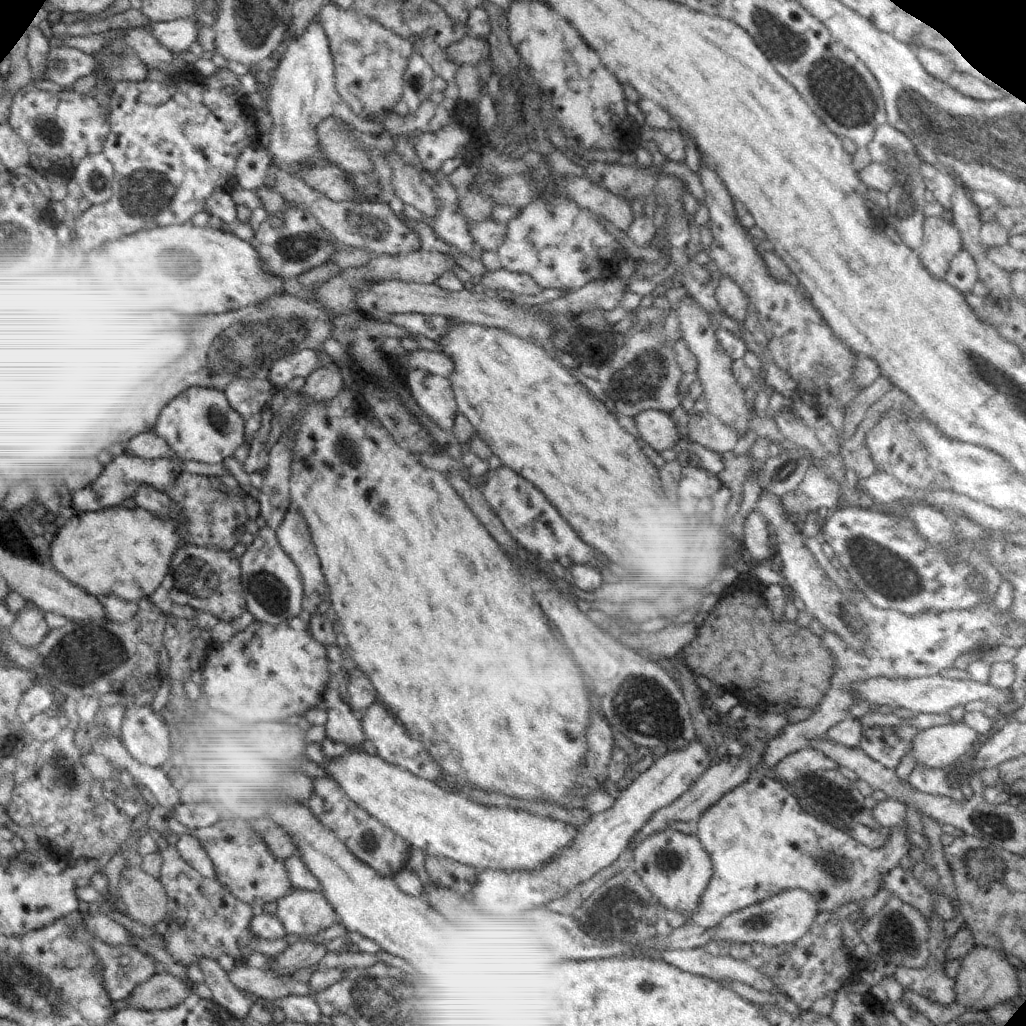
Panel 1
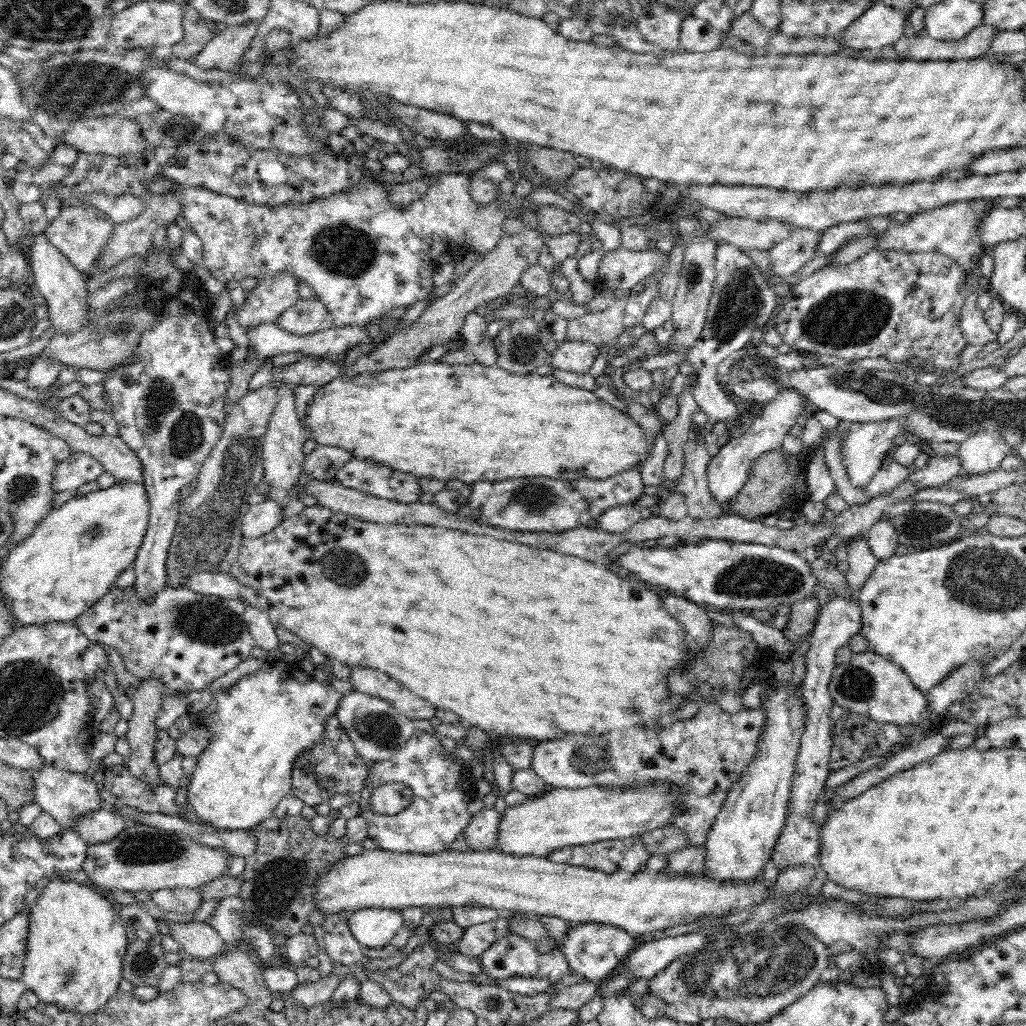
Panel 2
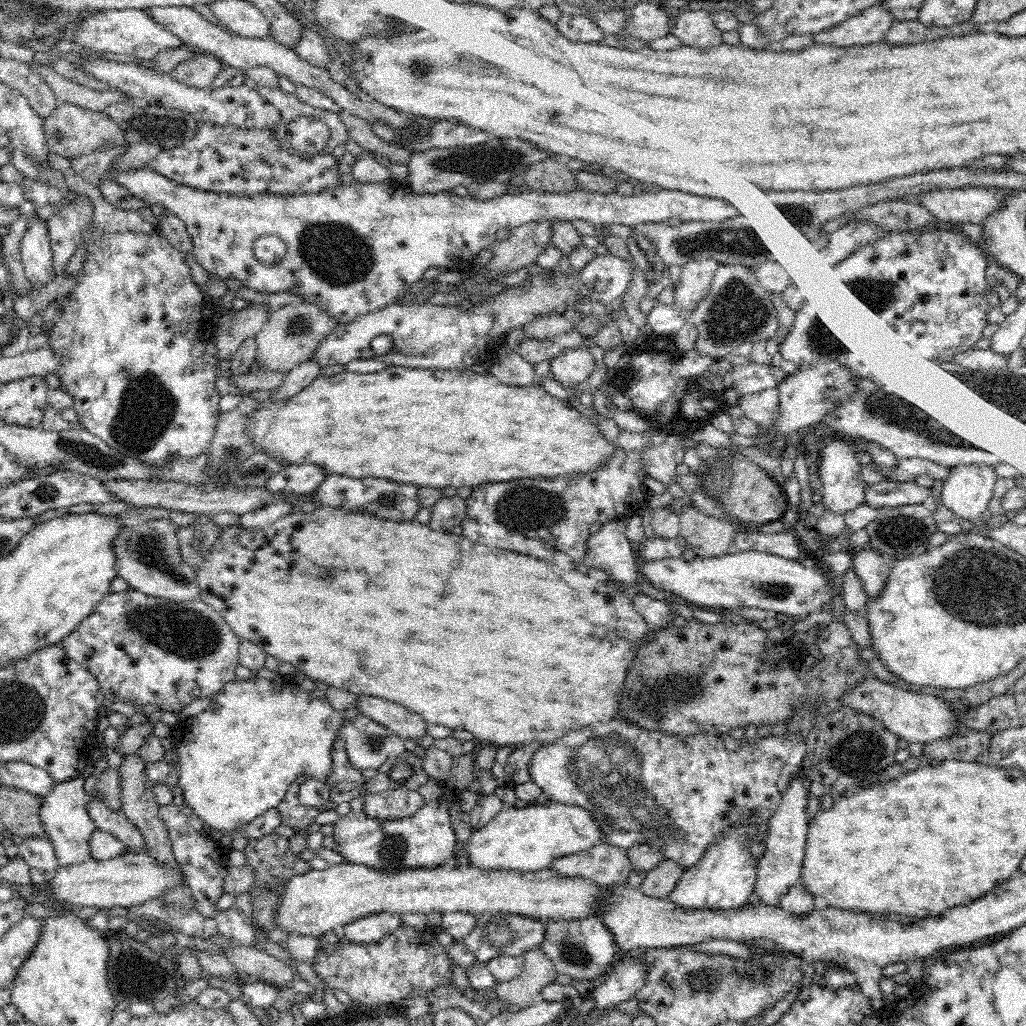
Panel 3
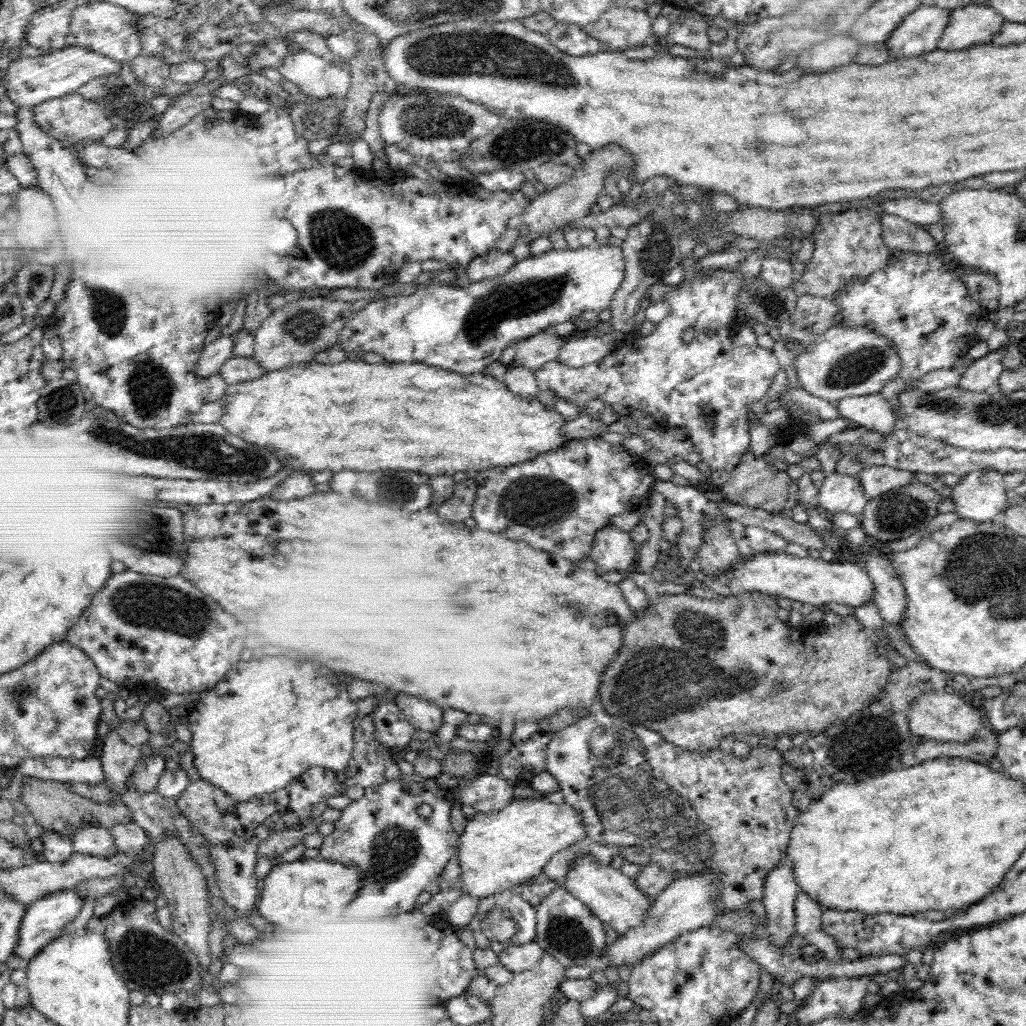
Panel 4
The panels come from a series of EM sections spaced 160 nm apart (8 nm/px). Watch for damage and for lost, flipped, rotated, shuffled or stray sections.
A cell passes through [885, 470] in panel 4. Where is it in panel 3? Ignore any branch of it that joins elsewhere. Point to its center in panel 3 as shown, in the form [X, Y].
[885, 495]

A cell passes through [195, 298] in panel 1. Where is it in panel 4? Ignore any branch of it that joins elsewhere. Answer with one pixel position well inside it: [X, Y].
[31, 596]

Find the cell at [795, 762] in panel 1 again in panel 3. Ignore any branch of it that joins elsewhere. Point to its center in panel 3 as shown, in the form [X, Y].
[871, 566]

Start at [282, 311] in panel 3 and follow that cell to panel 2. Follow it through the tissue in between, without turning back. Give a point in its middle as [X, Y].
[308, 316]

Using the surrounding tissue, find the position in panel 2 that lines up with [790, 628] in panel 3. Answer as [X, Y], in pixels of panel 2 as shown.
[796, 620]

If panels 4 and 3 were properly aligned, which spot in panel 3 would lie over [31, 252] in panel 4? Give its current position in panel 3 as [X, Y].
[23, 262]

